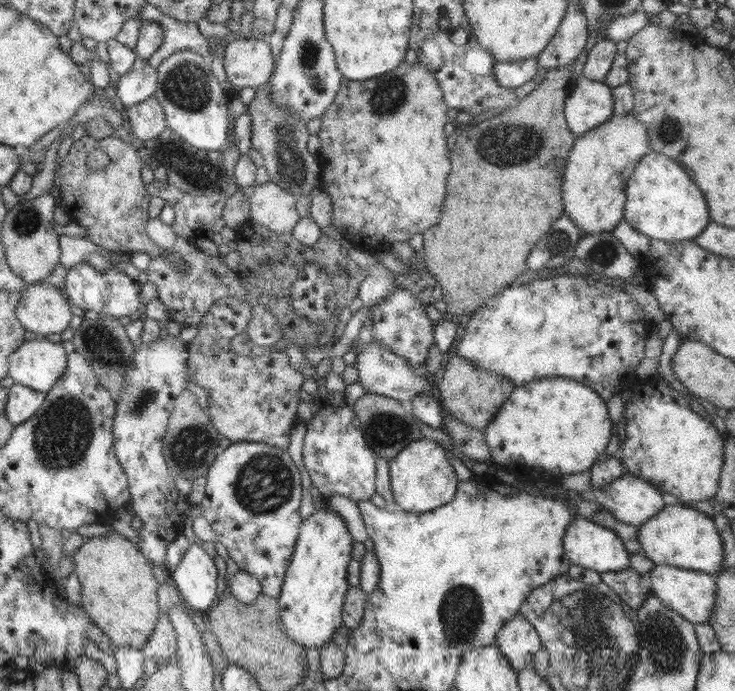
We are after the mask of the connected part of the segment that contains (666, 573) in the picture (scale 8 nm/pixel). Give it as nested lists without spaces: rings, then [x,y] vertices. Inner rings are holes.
[[[655,565],[646,577],[650,592],[691,623],[706,623],[716,606],[715,576],[669,565]]]

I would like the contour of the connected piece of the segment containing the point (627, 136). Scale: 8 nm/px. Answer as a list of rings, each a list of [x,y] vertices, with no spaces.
[[[632,113],[612,114],[606,123],[577,137],[563,174],[562,202],[564,213],[582,234],[612,233],[624,219],[626,181],[636,163],[650,151],[647,130]]]

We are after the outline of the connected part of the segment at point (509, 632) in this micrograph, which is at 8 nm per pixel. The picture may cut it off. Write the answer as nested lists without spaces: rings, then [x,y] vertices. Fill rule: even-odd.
[[[519,612],[504,623],[495,642],[518,672],[531,667],[536,652],[545,647],[537,629]]]

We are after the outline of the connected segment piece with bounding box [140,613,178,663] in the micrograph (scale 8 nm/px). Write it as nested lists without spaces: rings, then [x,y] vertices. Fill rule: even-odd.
[[[163,613],[159,615],[156,629],[154,629],[140,652],[145,657],[164,663],[176,658],[177,640],[176,632],[174,632],[174,627],[172,627],[168,614]]]

